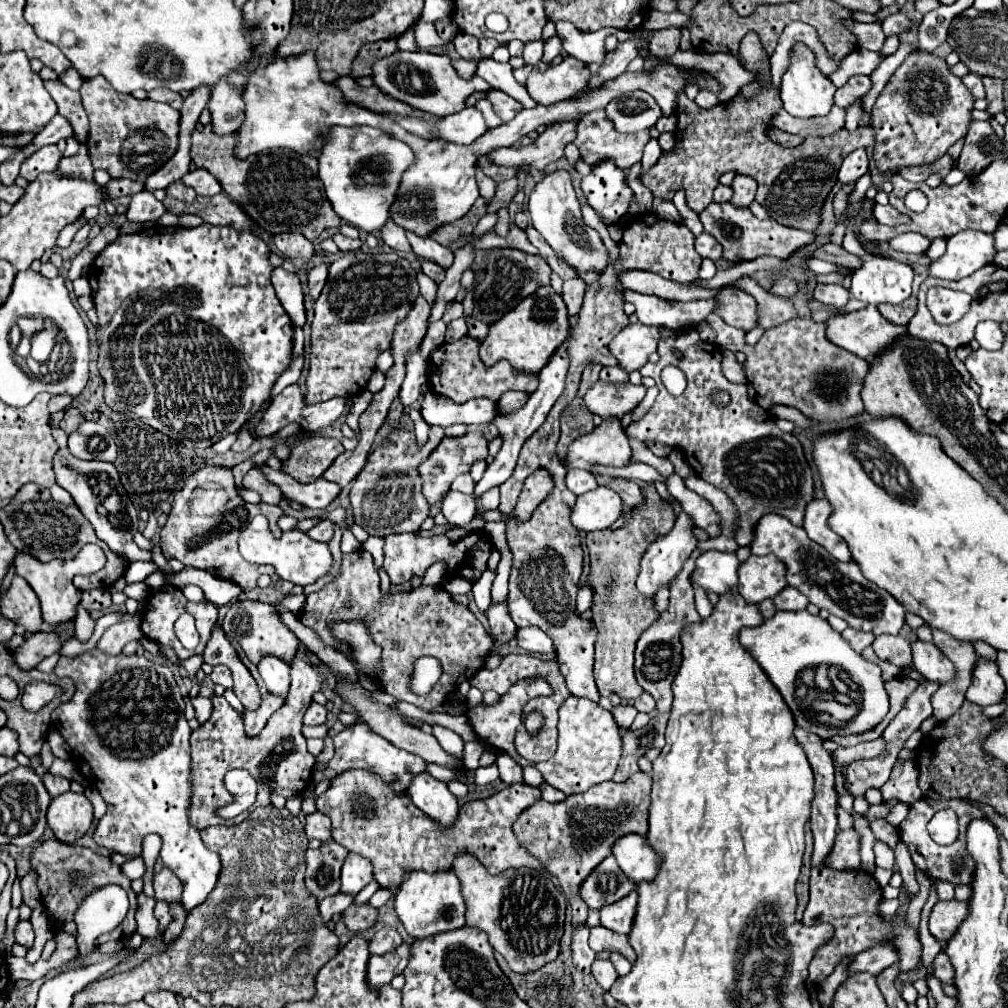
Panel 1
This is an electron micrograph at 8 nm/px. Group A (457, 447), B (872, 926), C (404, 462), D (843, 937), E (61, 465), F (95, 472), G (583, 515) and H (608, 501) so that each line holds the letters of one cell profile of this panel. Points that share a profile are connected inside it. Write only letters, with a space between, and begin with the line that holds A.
A
B D
C
E F
G H

